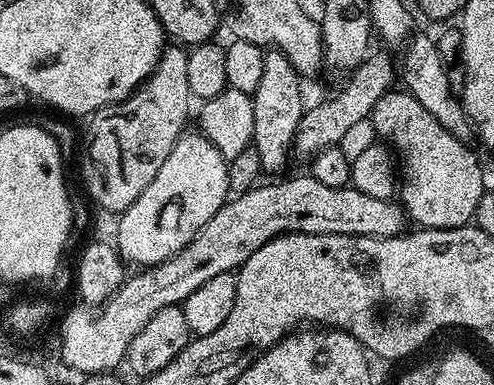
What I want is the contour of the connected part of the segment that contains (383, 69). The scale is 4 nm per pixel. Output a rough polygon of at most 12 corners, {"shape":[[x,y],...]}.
{"shape":[[390,53],[365,57],[338,96],[306,107],[292,151],[340,145],[398,83]]}

